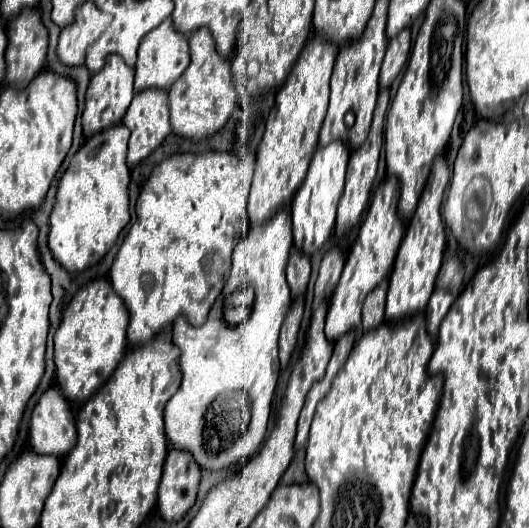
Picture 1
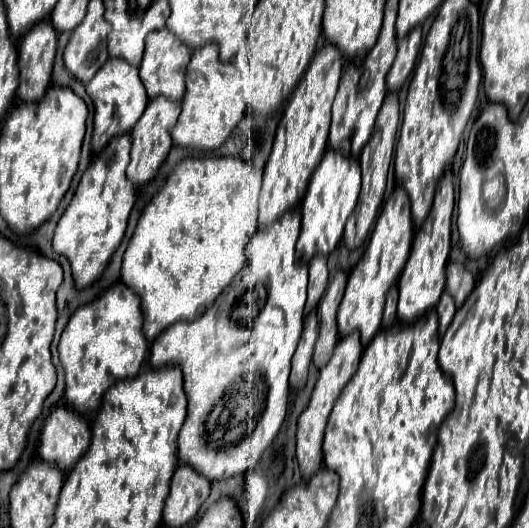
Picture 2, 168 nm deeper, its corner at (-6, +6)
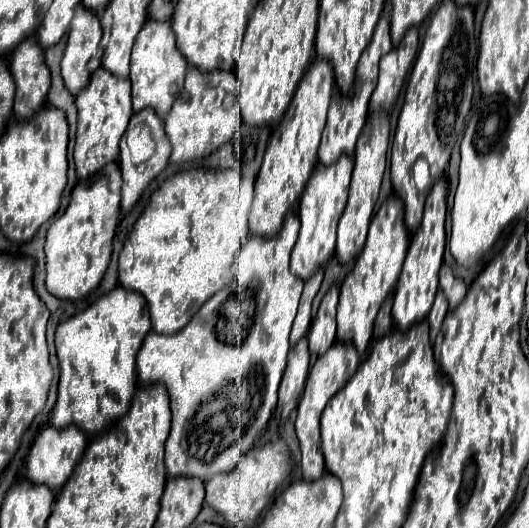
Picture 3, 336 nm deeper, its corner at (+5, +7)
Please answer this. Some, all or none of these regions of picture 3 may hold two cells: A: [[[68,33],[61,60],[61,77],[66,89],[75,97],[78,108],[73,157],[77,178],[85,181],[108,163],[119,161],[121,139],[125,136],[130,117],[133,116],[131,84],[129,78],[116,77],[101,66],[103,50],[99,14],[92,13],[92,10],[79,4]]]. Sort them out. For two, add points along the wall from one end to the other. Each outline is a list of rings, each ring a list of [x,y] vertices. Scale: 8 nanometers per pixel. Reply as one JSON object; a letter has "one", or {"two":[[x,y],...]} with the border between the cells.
{"A":{"two":[[101,66],[90,76],[87,85],[75,98]]}}

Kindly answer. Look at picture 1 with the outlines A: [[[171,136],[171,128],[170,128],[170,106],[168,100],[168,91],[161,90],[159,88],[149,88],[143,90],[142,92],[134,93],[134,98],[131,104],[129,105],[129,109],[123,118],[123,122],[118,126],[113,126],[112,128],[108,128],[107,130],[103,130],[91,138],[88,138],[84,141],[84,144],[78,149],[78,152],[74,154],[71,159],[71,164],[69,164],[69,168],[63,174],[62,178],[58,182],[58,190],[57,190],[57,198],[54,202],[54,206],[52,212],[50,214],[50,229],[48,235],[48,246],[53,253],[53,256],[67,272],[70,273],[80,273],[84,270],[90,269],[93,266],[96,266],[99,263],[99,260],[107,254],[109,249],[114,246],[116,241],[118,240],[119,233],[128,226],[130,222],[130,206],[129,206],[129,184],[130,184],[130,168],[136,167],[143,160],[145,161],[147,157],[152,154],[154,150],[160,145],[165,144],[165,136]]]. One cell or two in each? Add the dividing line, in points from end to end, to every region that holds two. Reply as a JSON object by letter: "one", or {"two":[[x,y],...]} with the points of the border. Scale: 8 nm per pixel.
{"A":{"two":[[121,123],[129,131],[125,162],[130,167]]}}

